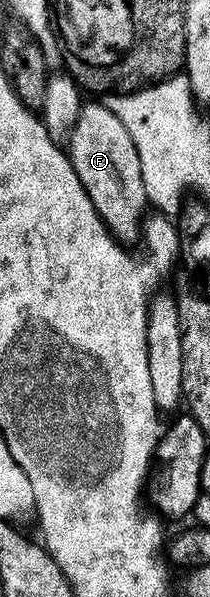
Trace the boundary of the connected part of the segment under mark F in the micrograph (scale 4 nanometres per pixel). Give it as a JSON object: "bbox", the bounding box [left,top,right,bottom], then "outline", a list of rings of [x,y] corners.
{"bbox":[68,101,148,244],"outline":[[[90,101],[83,105],[77,125],[69,131],[68,157],[84,192],[88,192],[88,200],[92,200],[110,233],[123,244],[137,243],[144,226],[142,209],[148,206],[140,156],[136,144],[132,144],[132,136],[128,136],[128,128],[120,124],[120,116],[112,113],[101,101]]]}

